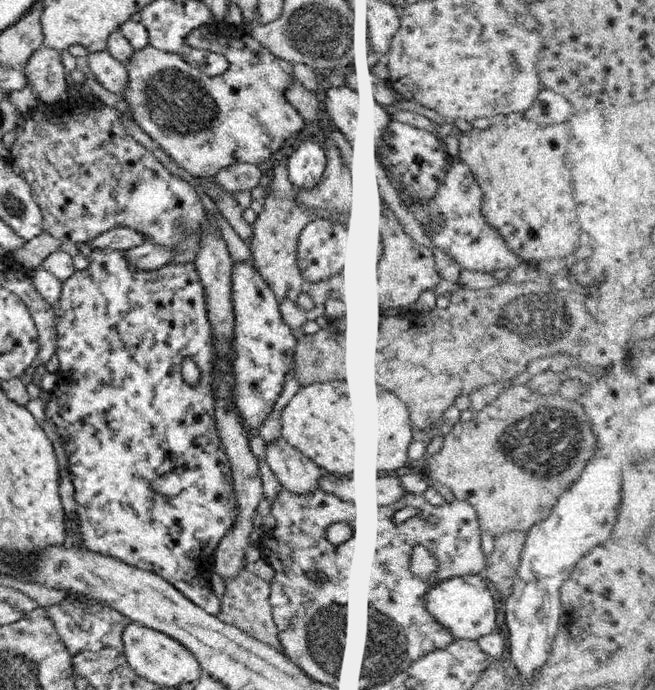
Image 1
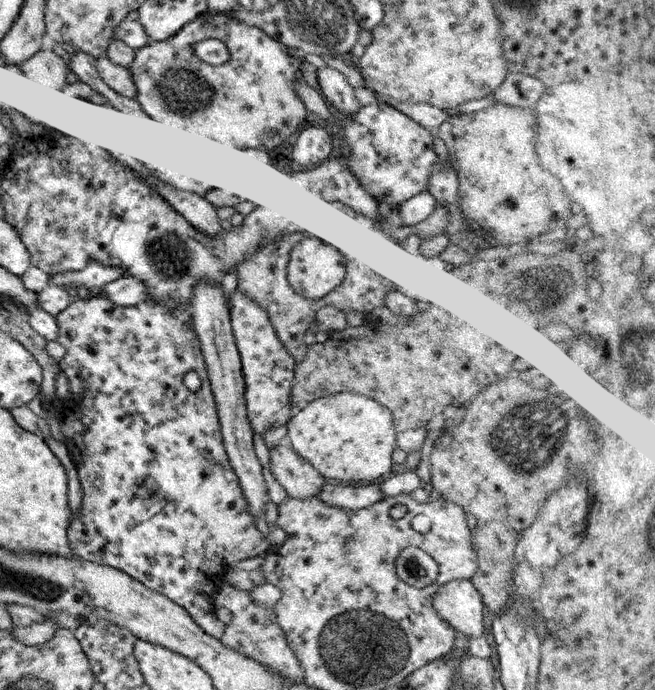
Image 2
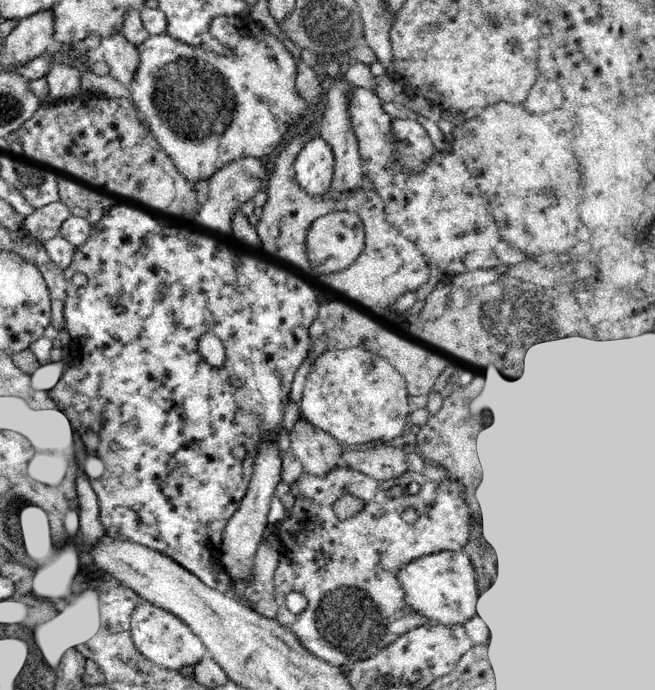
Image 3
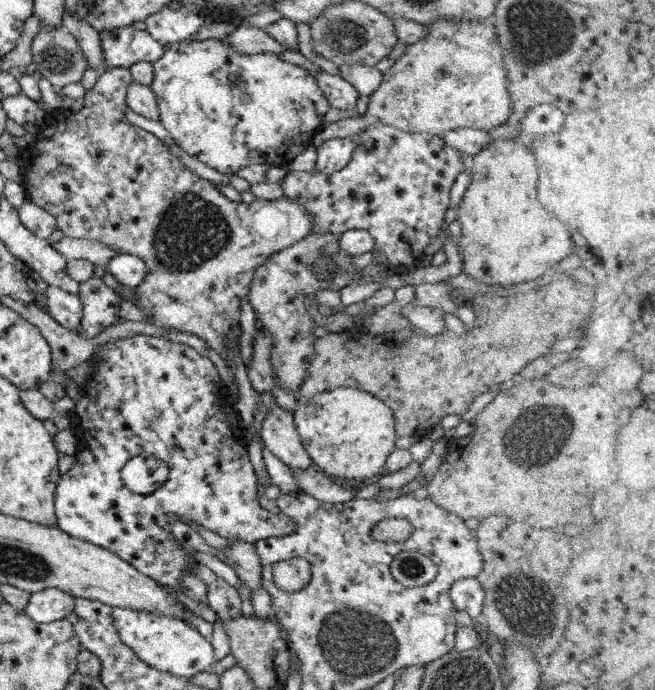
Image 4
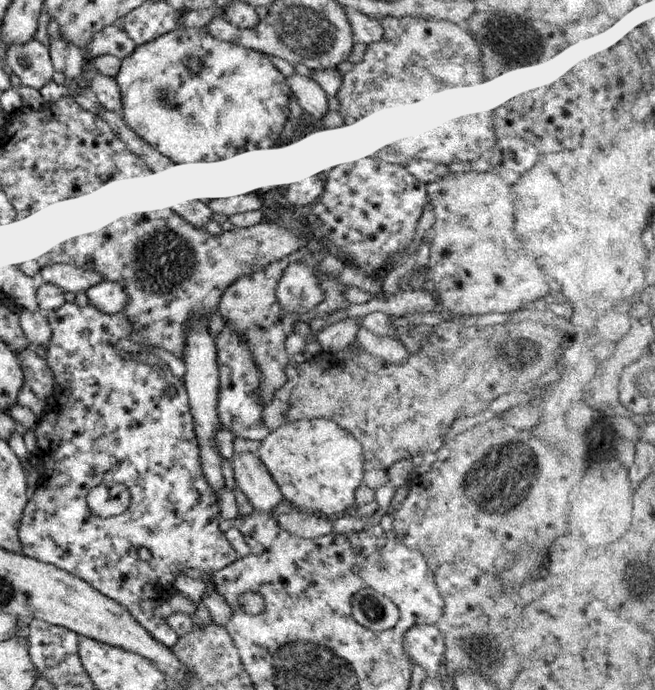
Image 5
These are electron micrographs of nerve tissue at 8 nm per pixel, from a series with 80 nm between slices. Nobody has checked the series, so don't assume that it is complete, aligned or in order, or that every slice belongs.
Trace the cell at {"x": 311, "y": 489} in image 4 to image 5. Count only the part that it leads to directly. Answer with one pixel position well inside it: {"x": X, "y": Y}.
{"x": 302, "y": 526}

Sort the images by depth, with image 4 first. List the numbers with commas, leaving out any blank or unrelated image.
4, 5, 2, 1, 3

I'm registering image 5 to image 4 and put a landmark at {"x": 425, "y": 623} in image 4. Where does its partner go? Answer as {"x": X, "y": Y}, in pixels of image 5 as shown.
{"x": 385, "y": 667}

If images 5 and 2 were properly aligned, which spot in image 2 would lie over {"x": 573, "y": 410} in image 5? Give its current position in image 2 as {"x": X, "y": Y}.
{"x": 610, "y": 338}

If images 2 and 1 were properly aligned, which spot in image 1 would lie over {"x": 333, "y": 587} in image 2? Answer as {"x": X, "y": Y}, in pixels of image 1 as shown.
{"x": 321, "y": 577}

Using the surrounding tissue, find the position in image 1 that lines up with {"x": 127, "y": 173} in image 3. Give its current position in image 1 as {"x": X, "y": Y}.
{"x": 120, "y": 177}

